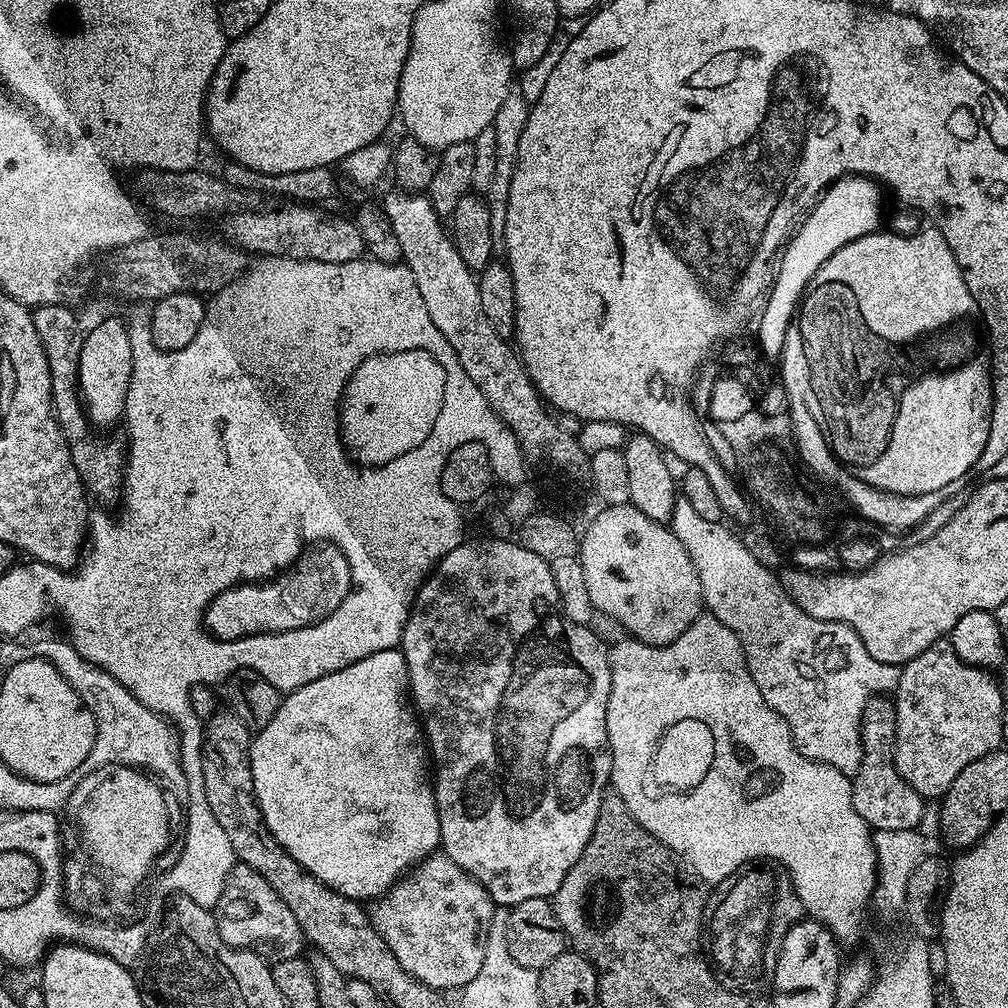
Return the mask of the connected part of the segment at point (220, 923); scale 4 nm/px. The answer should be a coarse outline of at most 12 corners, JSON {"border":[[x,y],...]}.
{"border":[[230,870],[222,942],[269,965],[305,951],[290,906],[258,870]]}

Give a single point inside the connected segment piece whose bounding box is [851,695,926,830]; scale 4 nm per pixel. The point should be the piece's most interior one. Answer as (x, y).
(886, 801)

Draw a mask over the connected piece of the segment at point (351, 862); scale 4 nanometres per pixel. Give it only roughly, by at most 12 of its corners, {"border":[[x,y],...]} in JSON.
{"border":[[399,647],[253,735],[268,833],[375,902],[441,847]]}

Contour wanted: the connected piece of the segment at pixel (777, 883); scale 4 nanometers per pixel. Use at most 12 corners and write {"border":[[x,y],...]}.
{"border":[[739,868],[709,895],[729,981],[767,985],[805,915],[792,881]]}

